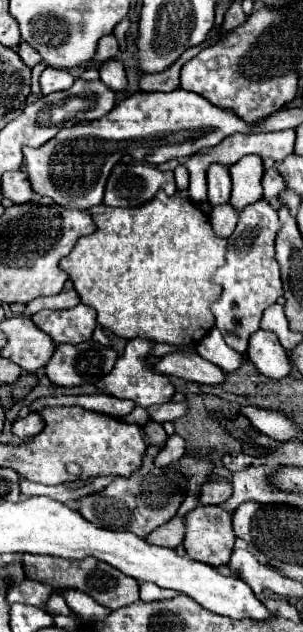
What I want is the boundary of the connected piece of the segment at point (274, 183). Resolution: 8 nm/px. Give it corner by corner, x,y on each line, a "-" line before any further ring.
275,167
267,169
265,175
263,175
263,189
265,189
265,199
269,199
269,203
275,209
279,209
279,199
277,197
279,197
279,191
283,191
283,187
287,187
287,185
285,185
283,177
279,177
277,169

